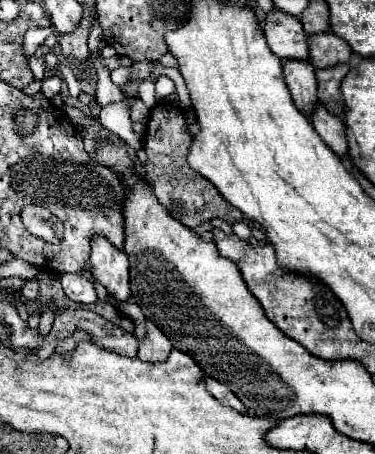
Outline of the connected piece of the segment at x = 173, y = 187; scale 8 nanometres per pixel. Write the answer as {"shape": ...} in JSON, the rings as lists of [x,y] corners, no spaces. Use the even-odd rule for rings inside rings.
{"shape":[[[158,102],[152,108],[144,134],[144,150],[148,154],[148,162],[144,164],[144,170],[152,182],[156,198],[170,210],[170,214],[176,220],[180,220],[188,228],[196,228],[204,222],[210,222],[212,218],[222,218],[230,224],[240,222],[242,212],[230,206],[208,178],[200,176],[196,170],[190,168],[186,160],[190,146],[192,146],[192,134],[188,134],[188,124],[182,110],[174,104]]]}

